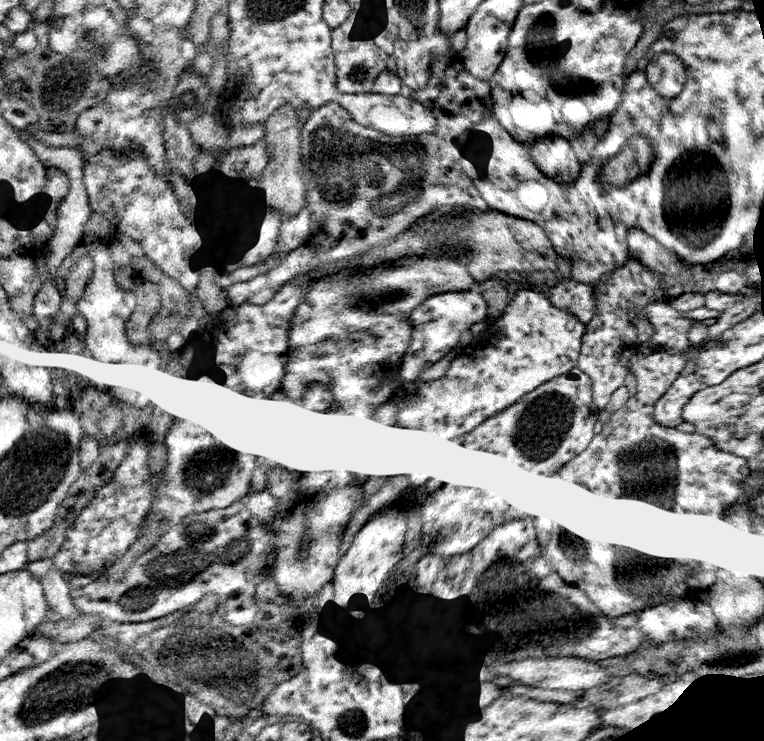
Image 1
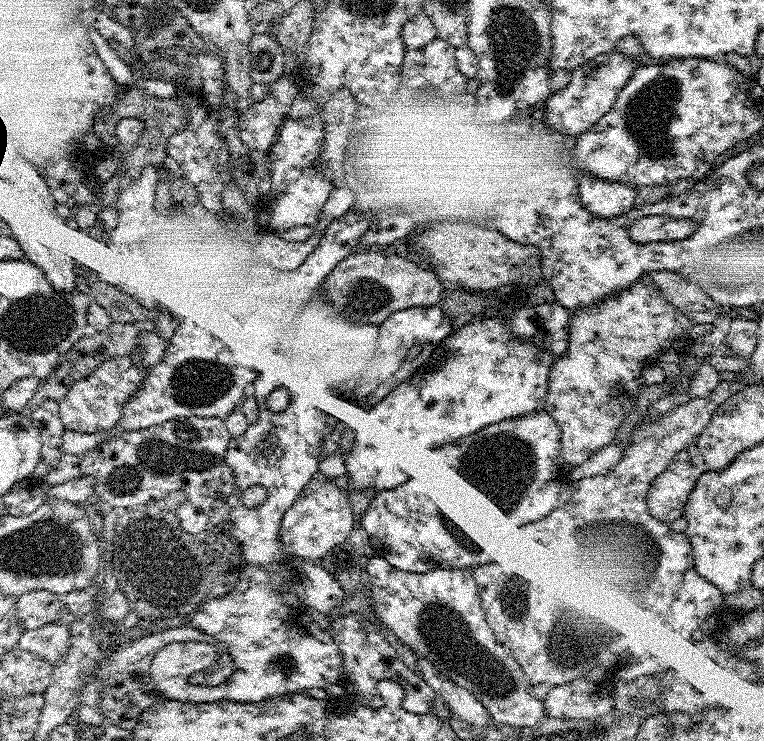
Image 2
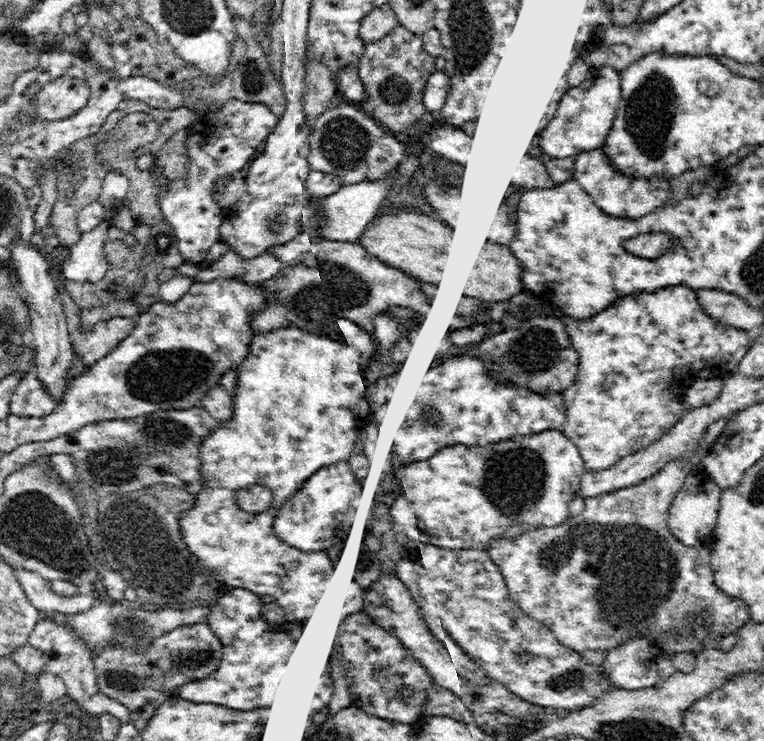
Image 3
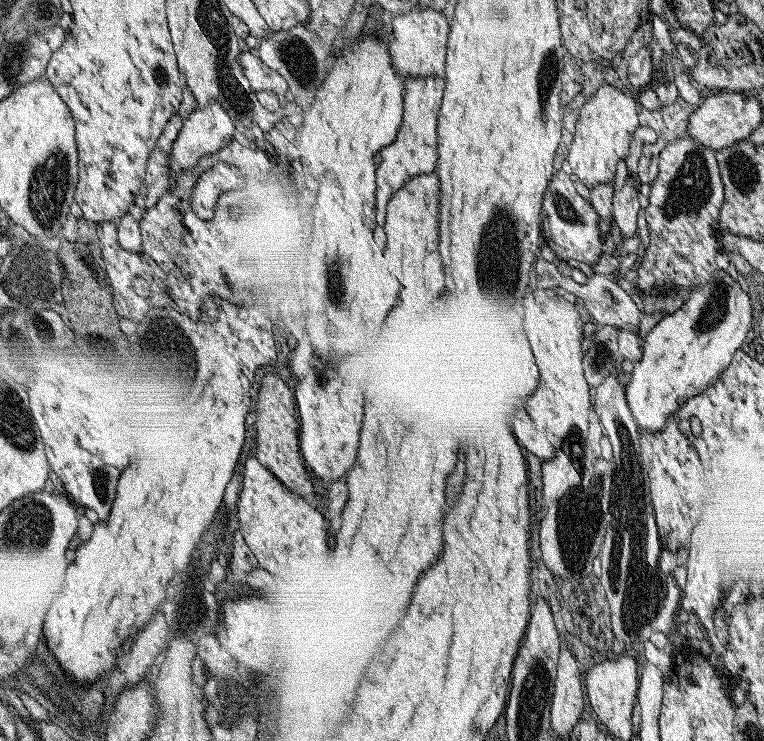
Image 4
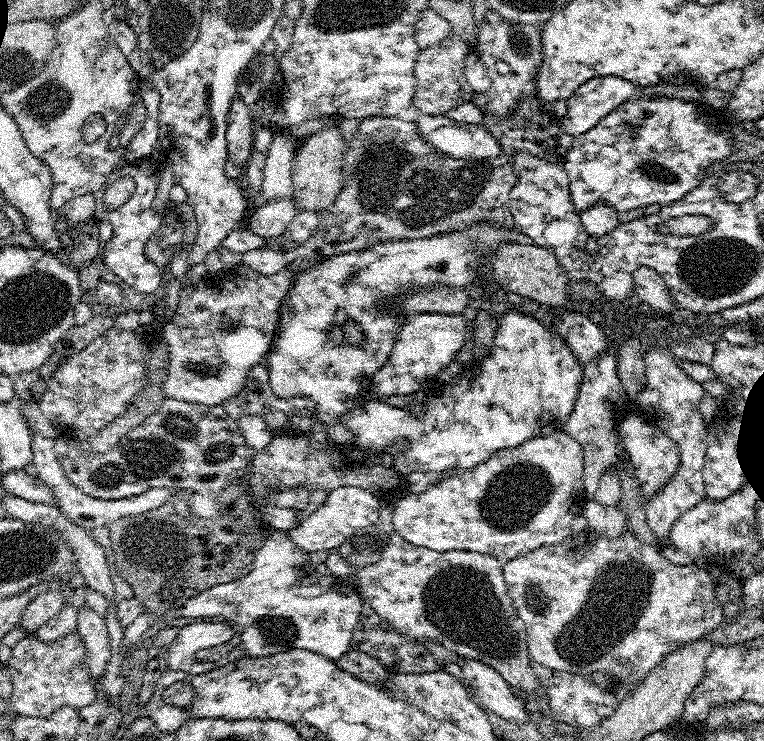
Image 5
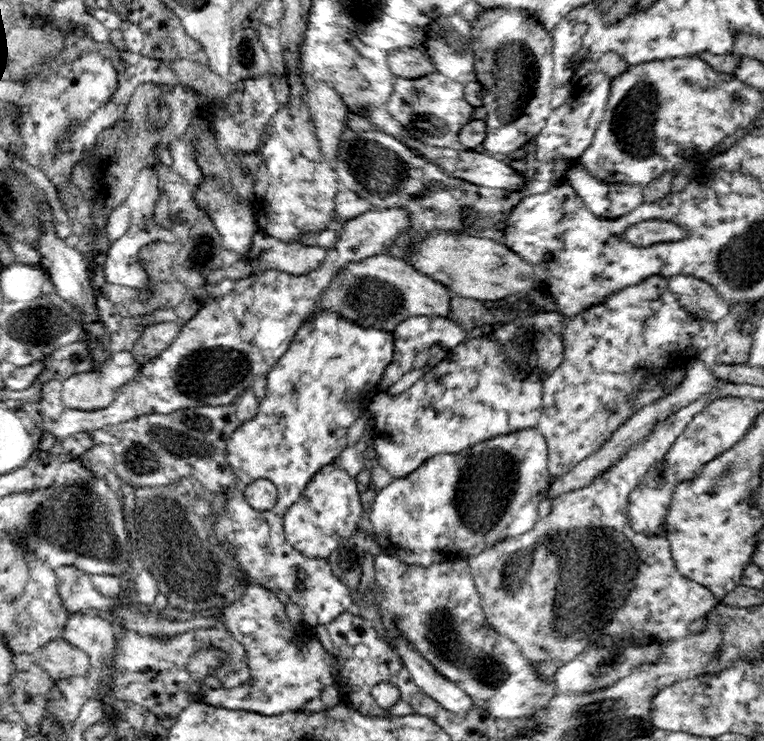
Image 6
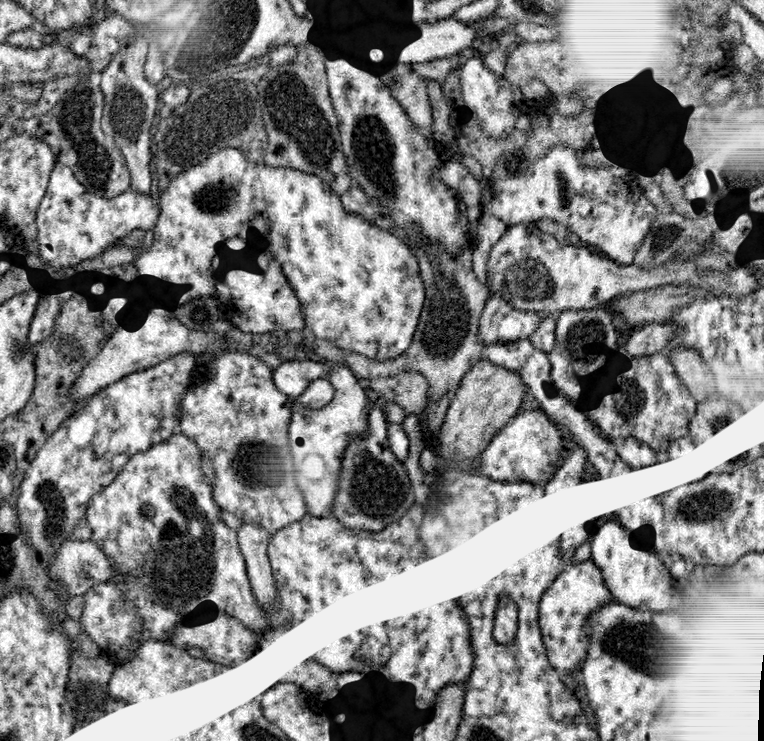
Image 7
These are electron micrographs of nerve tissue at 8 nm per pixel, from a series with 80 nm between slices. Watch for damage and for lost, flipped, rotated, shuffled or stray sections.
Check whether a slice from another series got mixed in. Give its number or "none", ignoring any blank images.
4

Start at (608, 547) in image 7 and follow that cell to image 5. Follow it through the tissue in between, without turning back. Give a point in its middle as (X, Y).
(592, 102)

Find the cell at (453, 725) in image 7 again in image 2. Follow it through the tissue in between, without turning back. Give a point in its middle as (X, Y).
(690, 298)

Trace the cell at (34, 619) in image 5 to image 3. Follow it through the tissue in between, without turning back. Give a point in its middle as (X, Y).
(39, 591)

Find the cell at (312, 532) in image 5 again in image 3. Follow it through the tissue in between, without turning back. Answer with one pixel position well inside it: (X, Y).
(329, 509)

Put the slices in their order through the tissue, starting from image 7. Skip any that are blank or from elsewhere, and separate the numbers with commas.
7, 3, 6, 2, 1, 5

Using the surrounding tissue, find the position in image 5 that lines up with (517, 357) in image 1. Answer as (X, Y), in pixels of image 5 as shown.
(495, 402)

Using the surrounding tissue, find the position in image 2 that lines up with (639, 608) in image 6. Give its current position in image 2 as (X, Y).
(646, 606)

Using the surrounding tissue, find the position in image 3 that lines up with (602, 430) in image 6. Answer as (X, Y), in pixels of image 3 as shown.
(638, 435)

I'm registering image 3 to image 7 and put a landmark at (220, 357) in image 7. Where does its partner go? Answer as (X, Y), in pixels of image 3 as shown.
(402, 537)

